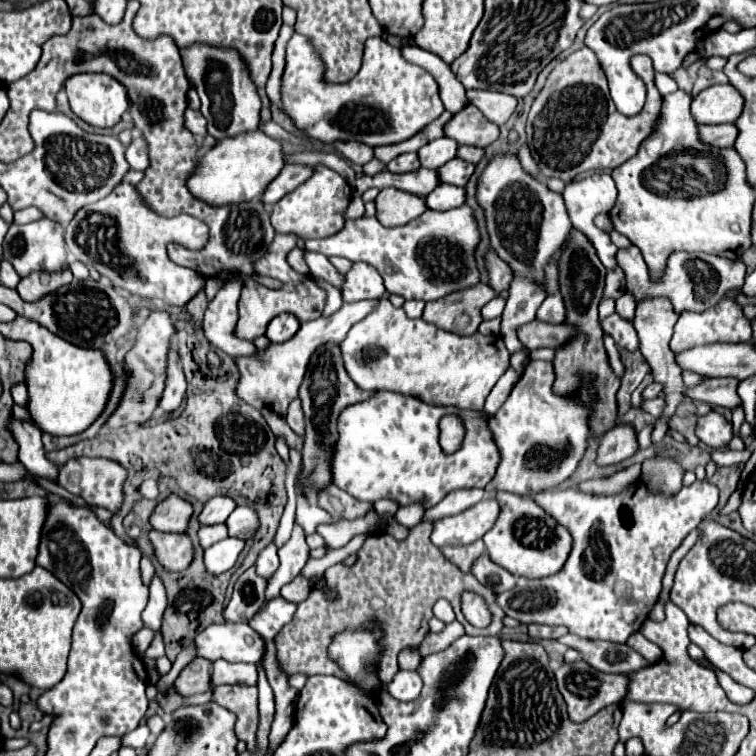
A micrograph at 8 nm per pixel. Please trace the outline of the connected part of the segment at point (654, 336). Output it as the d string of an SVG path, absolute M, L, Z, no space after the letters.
M641 300L637 304L637 314L633 320L633 326L635 326L637 336L639 336L639 350L645 356L645 360L649 362L655 382L663 384L663 394L665 394L665 408L663 408L661 418L655 422L655 428L653 428L653 444L661 444L661 440L667 432L667 422L683 400L681 390L685 384L681 378L681 368L675 362L675 352L671 352L671 348L669 348L675 320L677 320L677 316L675 316L675 312L671 312L671 308L667 308L667 300Z

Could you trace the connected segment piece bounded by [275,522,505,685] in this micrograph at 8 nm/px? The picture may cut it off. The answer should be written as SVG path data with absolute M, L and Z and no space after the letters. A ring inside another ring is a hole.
M423 522L411 528L409 538L405 542L397 542L389 534L377 534L365 540L361 550L357 552L357 562L347 568L343 564L335 564L325 572L325 580L329 588L335 588L339 592L339 600L327 600L323 592L309 594L307 600L303 600L289 624L285 624L279 632L277 640L277 652L279 662L283 664L287 674L303 672L303 674L327 674L337 676L343 680L341 668L329 658L327 648L335 634L345 630L359 630L359 628L371 628L373 624L379 624L383 628L383 640L381 644L381 658L377 664L377 678L383 685L390 683L395 676L397 668L397 654L405 648L417 650L423 642L423 638L429 634L429 620L433 618L433 604L439 598L445 598L451 602L457 620L465 626L465 632L471 636L483 634L483 636L497 636L503 630L503 618L505 612L497 604L497 594L491 592L491 588L483 588L471 574L465 574L455 566L451 560L443 556L439 548L435 548L429 542L433 522ZM463 590L479 592L487 604L491 604L491 612L495 614L495 620L489 628L471 628L463 614L459 596Z

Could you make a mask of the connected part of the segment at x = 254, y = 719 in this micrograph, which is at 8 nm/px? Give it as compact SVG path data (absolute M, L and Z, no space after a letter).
M213 686L213 702L237 714L235 736L247 742L249 752L257 752L257 726L259 726L259 708L257 708L257 686Z

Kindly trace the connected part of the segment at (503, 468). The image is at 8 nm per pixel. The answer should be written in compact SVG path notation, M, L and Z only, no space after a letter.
M529 360L505 404L491 416L489 424L501 452L501 464L495 478L485 486L487 494L505 490L519 496L535 496L557 488L577 470L591 434L589 418L597 400L595 376L583 374L581 386L573 396L555 396L551 390L553 380L555 372L551 362Z

